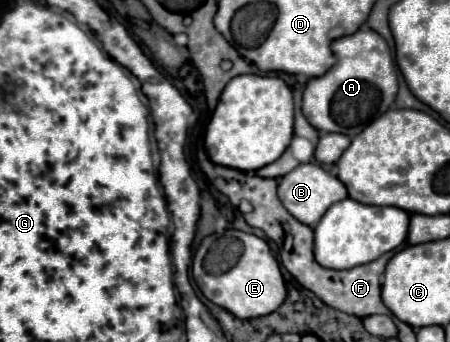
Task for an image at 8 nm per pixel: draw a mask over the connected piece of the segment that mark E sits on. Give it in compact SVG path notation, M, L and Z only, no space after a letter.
M227 230L225 236L217 238L213 244L215 246L207 250L195 252L191 266L193 280L207 300L229 310L241 320L271 314L283 304L287 296L285 282L279 270L279 262L271 254L271 248L265 240L241 230Z

